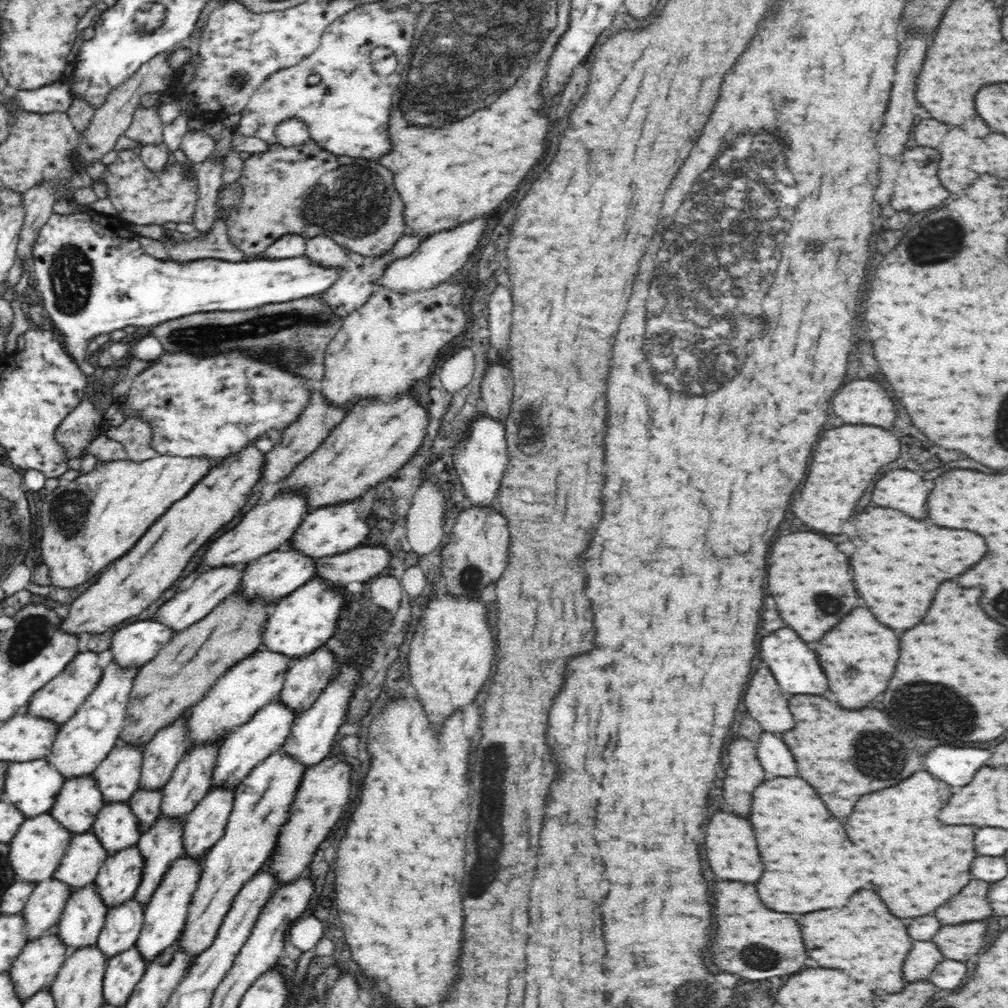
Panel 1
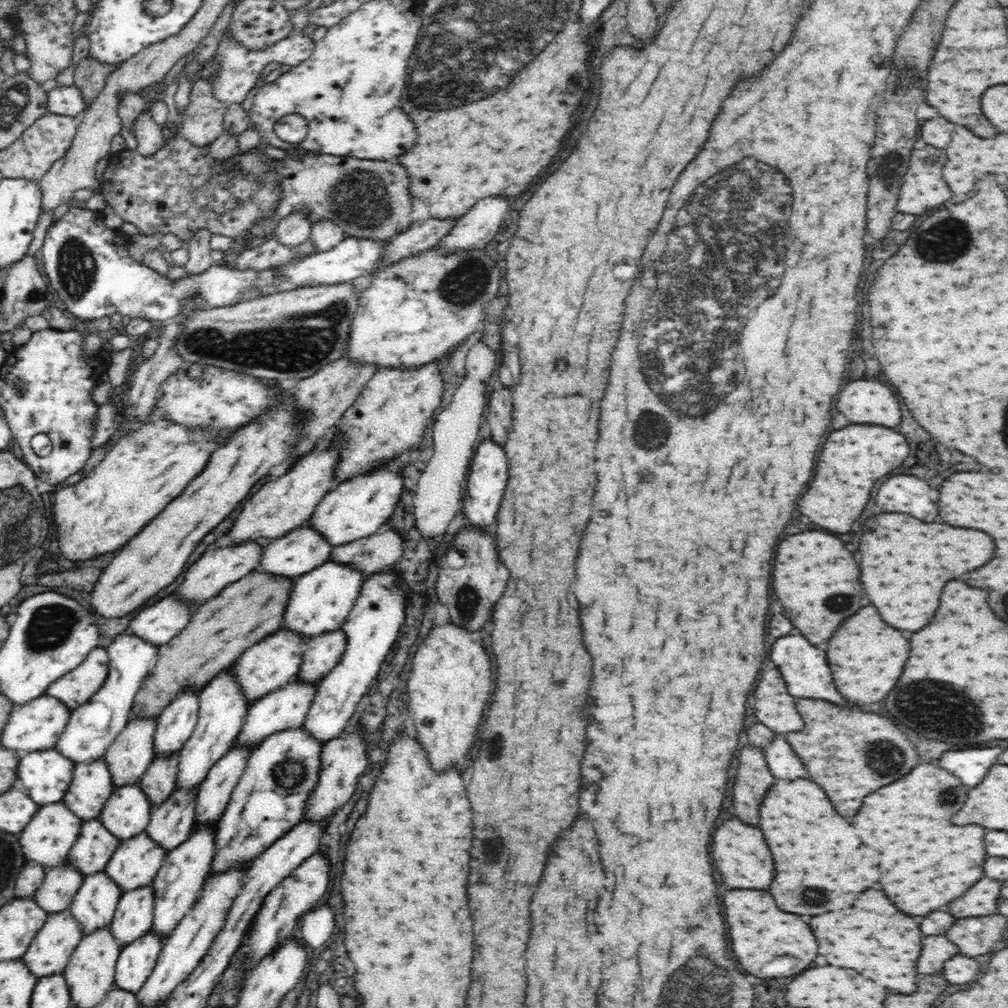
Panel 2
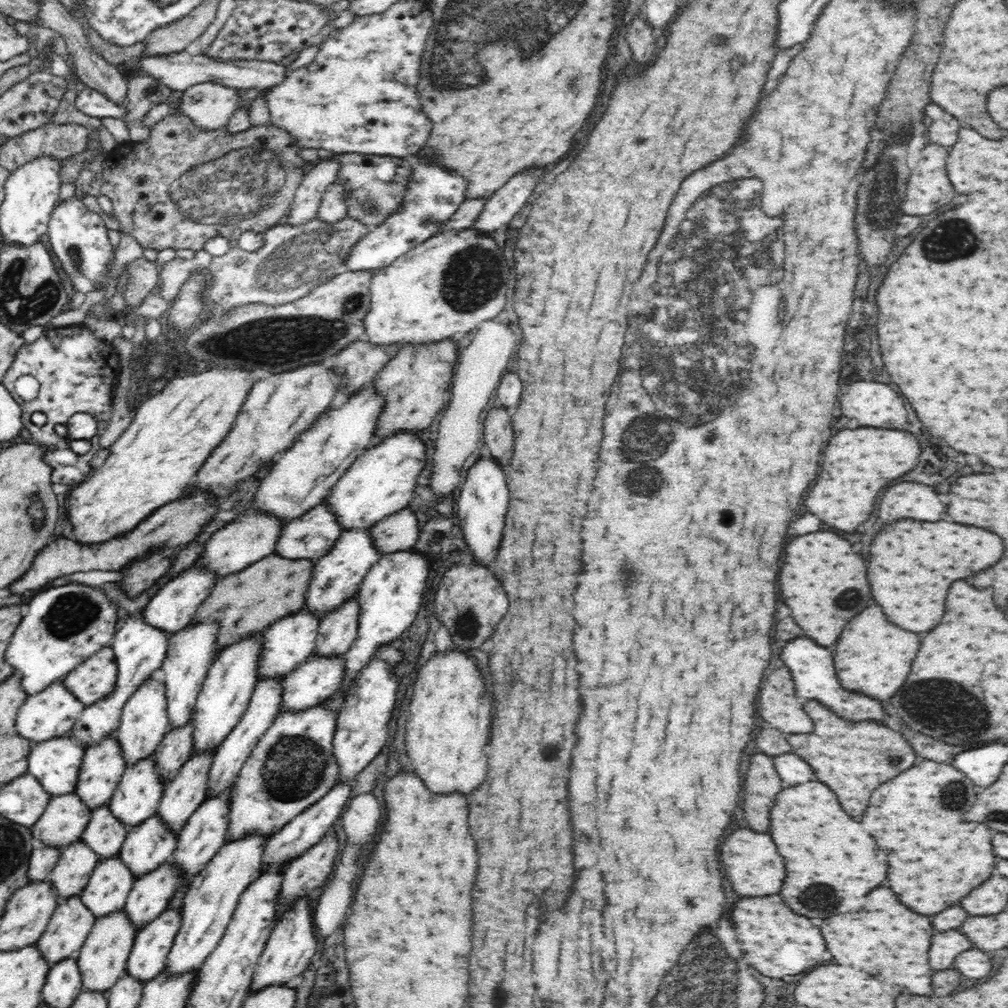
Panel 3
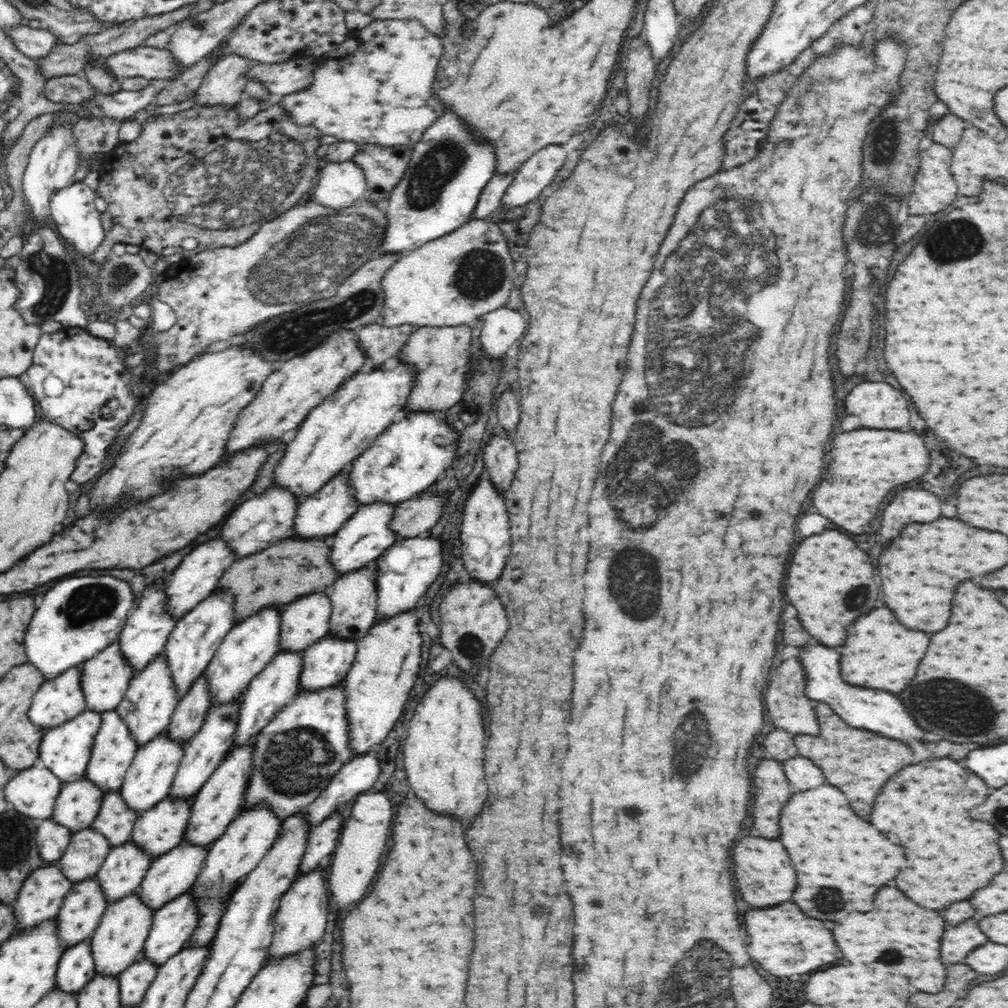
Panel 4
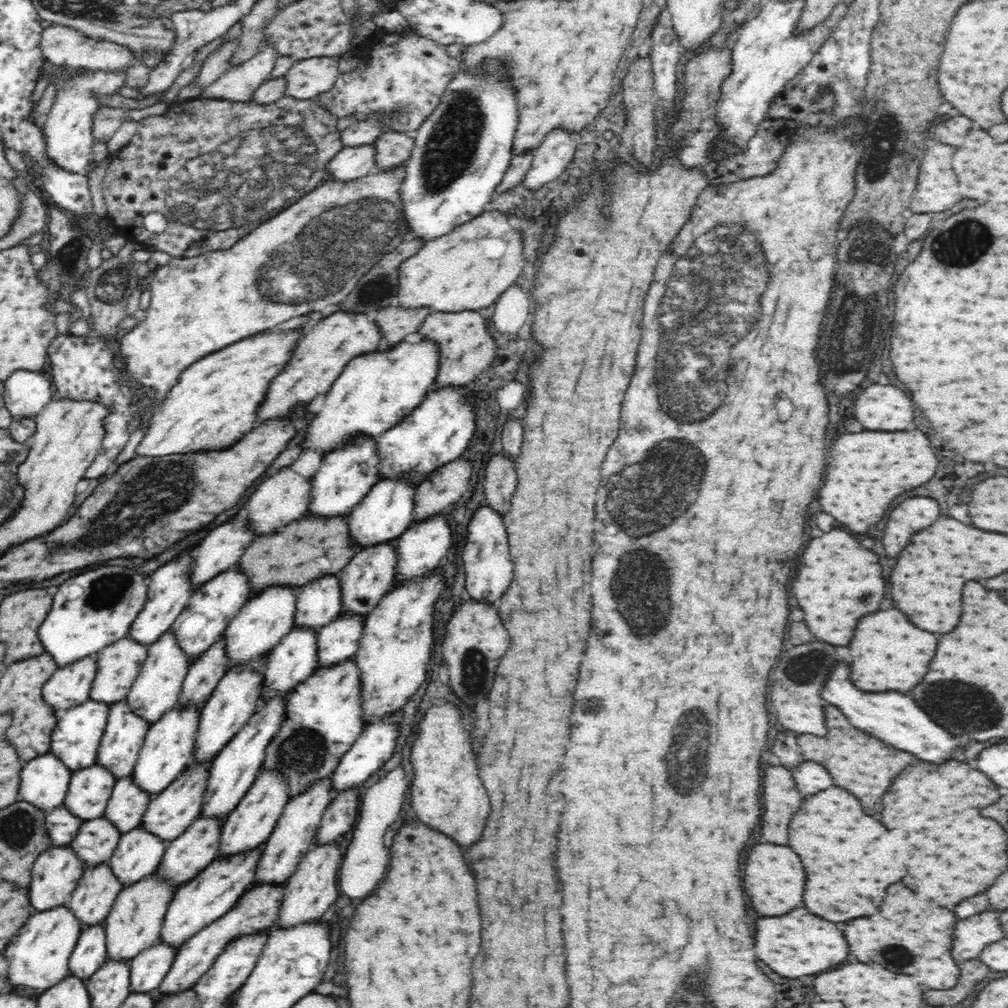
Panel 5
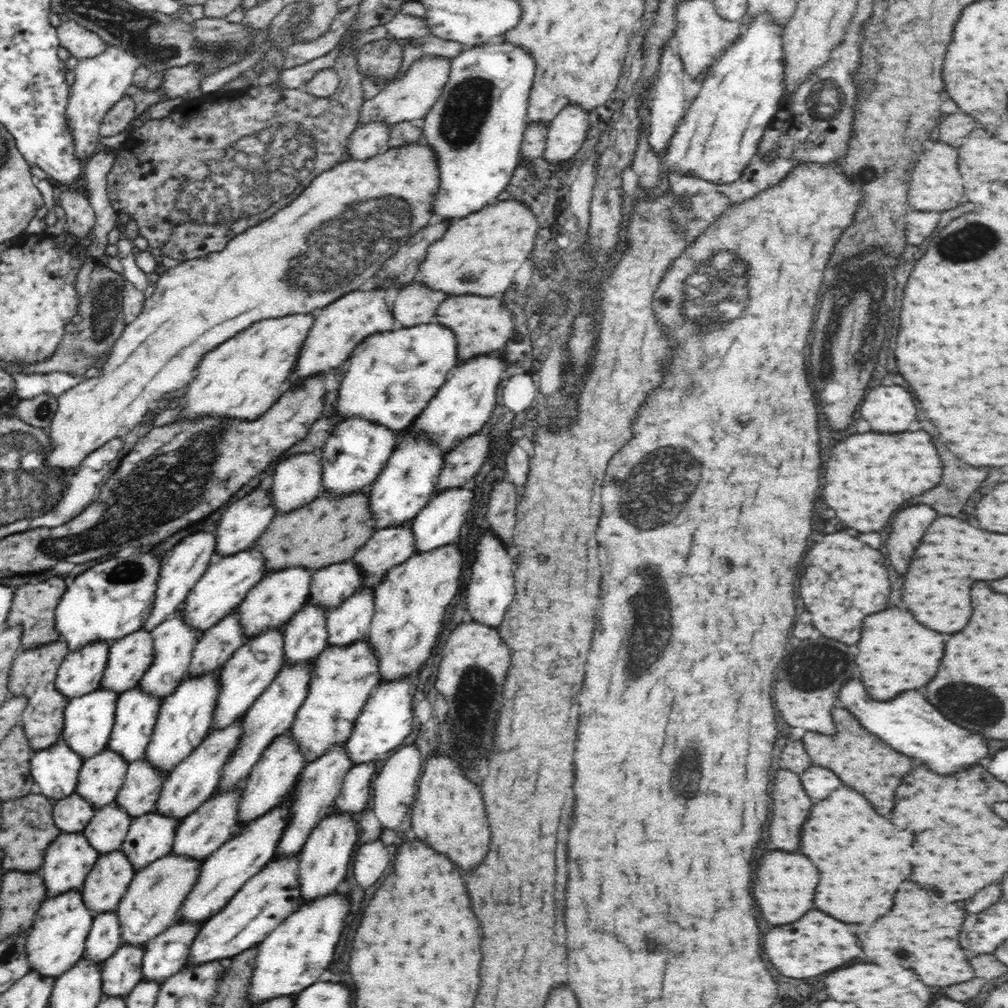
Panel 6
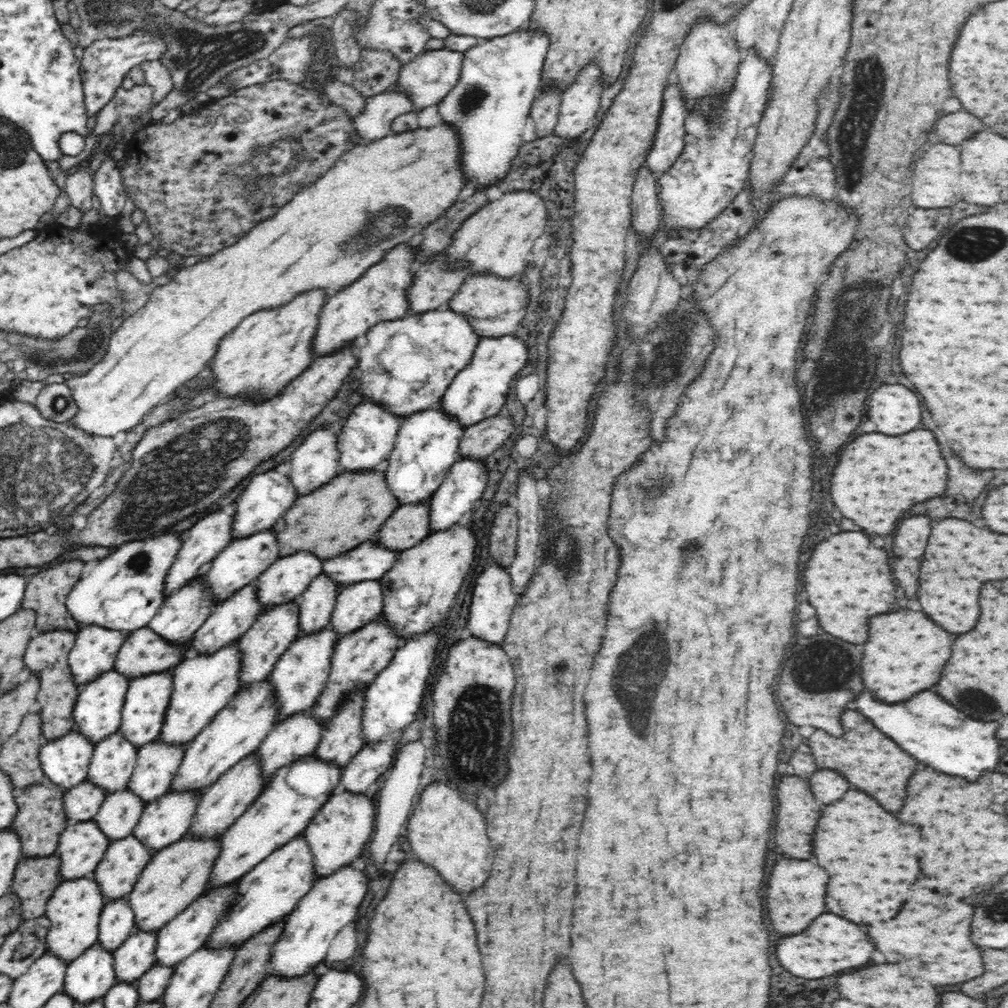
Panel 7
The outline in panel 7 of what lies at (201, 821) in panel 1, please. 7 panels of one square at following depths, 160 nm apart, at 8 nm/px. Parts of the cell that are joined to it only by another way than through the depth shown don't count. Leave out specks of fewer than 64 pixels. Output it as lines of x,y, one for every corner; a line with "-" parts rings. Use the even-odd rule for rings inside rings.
323,572
308,584
297,600
301,634
320,632
331,624
331,614
340,592
338,588
339,584

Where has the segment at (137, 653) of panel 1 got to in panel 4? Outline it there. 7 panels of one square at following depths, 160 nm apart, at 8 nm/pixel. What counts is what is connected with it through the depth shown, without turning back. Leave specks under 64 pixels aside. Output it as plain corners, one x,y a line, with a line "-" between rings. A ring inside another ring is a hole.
222,538
214,539
212,542
206,542
206,544
192,549
164,582
167,598
165,610
175,618
182,618
186,612
191,611
218,588
218,581
236,560
238,558
235,552

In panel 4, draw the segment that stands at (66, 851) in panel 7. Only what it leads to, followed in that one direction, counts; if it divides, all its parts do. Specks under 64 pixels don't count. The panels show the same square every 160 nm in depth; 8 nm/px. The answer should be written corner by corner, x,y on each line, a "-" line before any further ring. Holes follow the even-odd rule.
43,862
42,866
36,868
34,872
24,880
21,891
11,905
15,918
14,935
28,930
28,928
34,928
34,926
38,926
38,924
44,920
57,918
63,900
72,887
73,882
70,882
70,880
62,874
59,862
52,862
52,864
45,864
45,862

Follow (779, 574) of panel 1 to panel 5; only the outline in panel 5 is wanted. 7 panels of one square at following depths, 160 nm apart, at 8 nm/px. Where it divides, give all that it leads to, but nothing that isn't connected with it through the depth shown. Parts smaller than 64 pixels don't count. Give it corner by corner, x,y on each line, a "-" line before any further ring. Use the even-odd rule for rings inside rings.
832,530
820,538
812,538
800,556
796,578
792,580
792,592
806,614
808,628
818,640
834,646
850,644
858,620
880,608
884,590
886,582
878,556
862,548
844,530

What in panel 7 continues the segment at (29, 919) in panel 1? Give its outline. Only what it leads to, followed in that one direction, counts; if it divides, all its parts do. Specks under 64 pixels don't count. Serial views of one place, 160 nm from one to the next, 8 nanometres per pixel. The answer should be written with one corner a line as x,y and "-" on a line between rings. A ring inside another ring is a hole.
125,787
107,794
94,819
110,841
122,840
133,834
133,828
138,824
146,805

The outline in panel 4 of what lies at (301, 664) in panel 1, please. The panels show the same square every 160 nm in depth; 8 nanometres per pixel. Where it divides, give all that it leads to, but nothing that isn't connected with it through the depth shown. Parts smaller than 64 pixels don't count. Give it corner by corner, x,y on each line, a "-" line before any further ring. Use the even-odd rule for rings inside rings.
376,560
369,562
364,568
358,568
348,574
342,574
334,584
324,591
331,602
331,615
329,618
329,634
344,640
356,642
375,624
377,599
377,566

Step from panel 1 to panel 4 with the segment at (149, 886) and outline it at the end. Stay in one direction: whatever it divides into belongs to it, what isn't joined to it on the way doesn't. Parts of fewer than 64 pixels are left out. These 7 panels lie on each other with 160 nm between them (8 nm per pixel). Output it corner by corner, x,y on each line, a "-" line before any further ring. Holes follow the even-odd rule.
237,701
236,703
210,708
204,718
204,725
184,747
184,756
170,789
170,799
174,799
174,801
195,799
200,788
206,784
206,780
210,778
210,775
218,768
218,764
224,760
231,750
234,734
238,732
238,715
241,704
242,702

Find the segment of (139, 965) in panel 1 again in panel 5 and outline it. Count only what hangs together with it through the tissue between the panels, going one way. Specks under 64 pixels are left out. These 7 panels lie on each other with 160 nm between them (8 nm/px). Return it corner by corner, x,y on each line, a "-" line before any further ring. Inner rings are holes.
264,845
248,852
240,852
236,856
218,856
192,880
178,887
165,912
159,942
179,948
196,932
200,932
206,925
212,924
234,908
242,894
252,886
263,850

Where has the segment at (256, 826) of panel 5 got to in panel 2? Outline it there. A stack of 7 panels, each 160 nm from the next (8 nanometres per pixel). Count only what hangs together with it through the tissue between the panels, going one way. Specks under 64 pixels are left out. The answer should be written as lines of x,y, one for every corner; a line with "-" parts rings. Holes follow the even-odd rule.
238,866
238,868
228,870
228,872
212,874
204,882
192,910
182,917
180,924
166,938
153,971
146,982
138,989
138,992
135,992
138,1006
162,1004
171,995
171,992
190,976
190,973
210,950
216,935
223,929
226,915
244,884
245,874
246,870

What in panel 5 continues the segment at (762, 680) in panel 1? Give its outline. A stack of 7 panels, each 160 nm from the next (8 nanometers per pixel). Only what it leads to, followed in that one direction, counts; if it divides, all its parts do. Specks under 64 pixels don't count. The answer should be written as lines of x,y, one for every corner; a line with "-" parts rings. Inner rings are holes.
814,642
814,644
802,644
794,646
792,650
784,652
778,658
778,664
774,666
774,672
770,674
770,702
772,708
776,710
778,722
792,730
794,734
814,734
814,736
826,736
826,726
824,726
824,706
826,700
820,698
820,688
824,686
824,680
828,676
828,670
836,662
850,662
850,652
848,648
840,646
830,646
824,642

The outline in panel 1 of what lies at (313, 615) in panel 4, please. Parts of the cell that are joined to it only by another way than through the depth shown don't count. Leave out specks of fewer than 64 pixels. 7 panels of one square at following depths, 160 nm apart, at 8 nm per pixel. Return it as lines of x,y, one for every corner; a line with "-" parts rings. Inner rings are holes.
261,648
227,670
214,687
206,692
206,696
186,714
190,739
187,750
199,745
222,742
230,733
247,724
259,709
278,701
291,664
292,660
287,656

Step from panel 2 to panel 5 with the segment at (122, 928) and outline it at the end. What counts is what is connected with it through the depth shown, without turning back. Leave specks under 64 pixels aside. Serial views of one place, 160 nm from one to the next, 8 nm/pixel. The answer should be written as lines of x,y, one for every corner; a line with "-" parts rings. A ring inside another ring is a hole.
200,816
182,832
176,840
167,842
162,860
157,868
157,876
171,882
172,886
184,885
202,872
208,864
219,856
219,842
224,818
206,818

